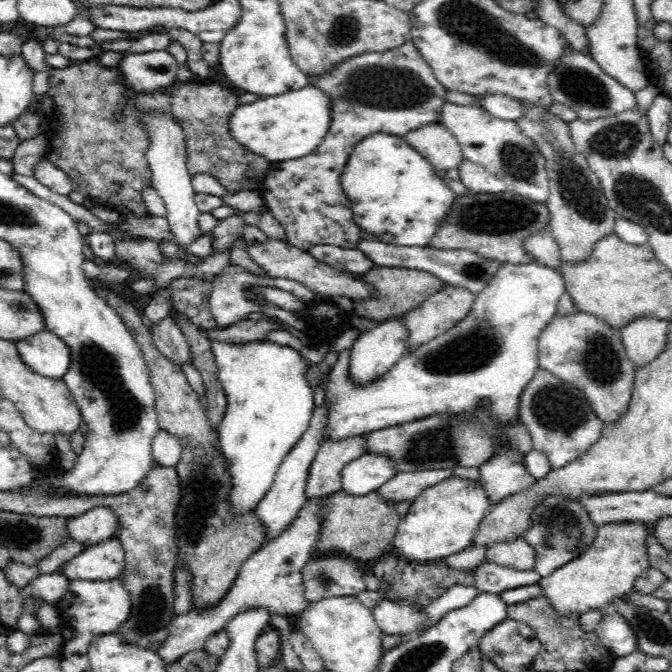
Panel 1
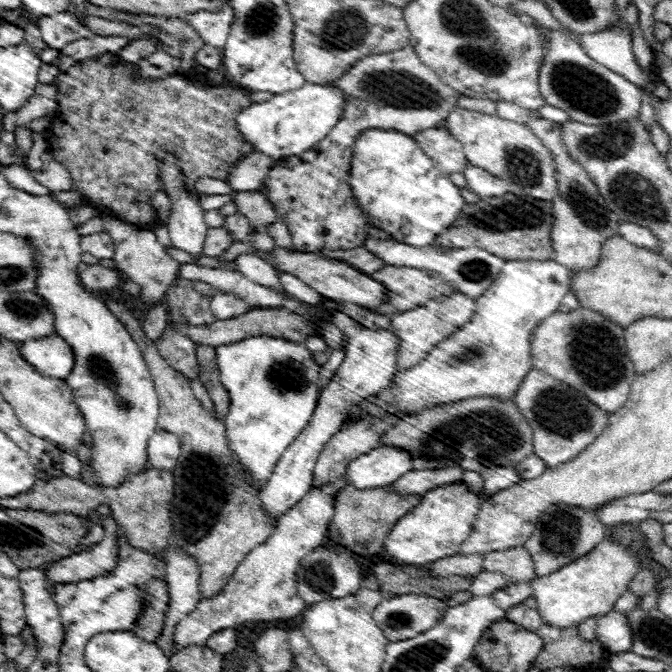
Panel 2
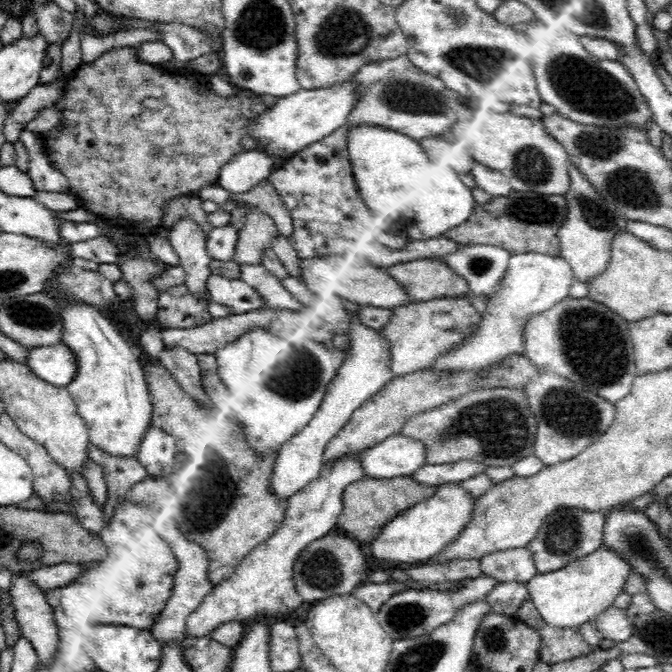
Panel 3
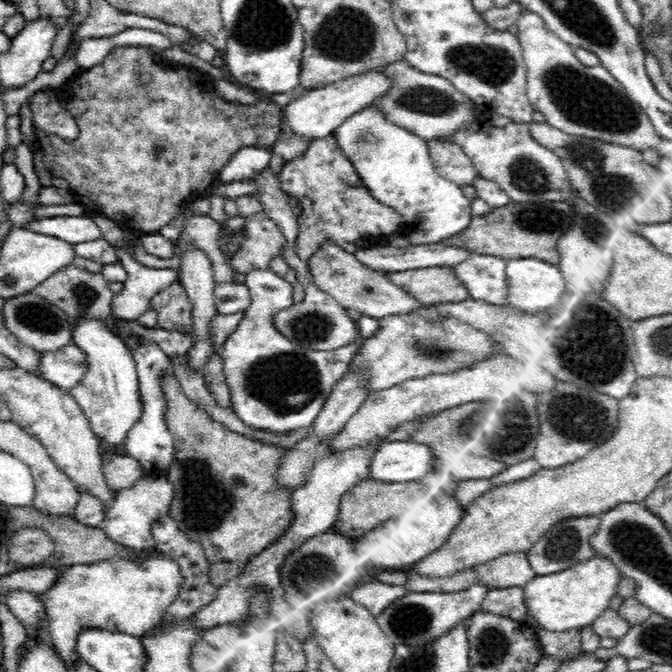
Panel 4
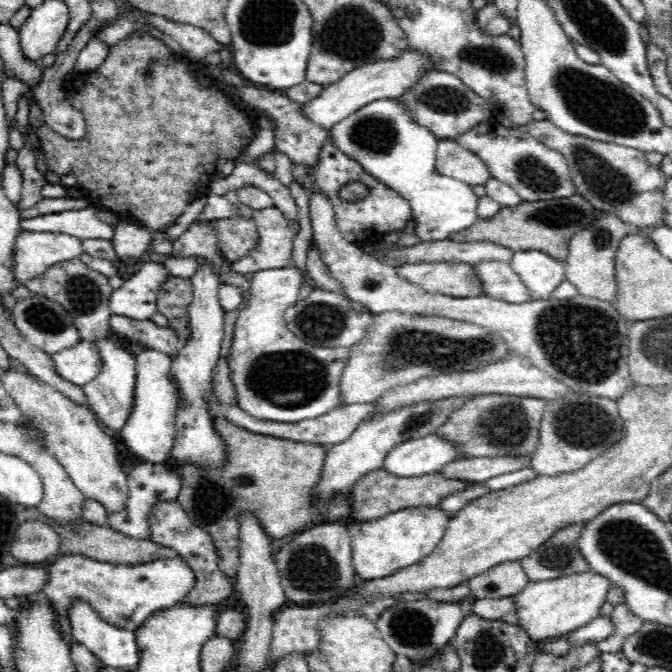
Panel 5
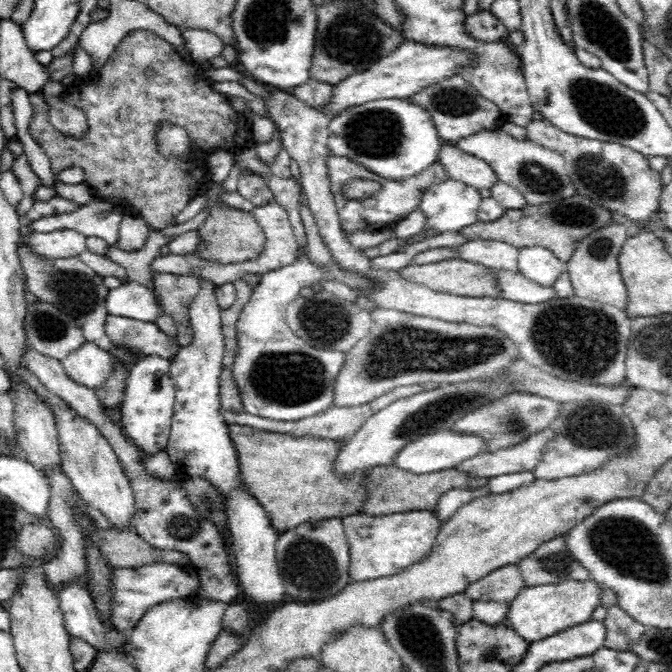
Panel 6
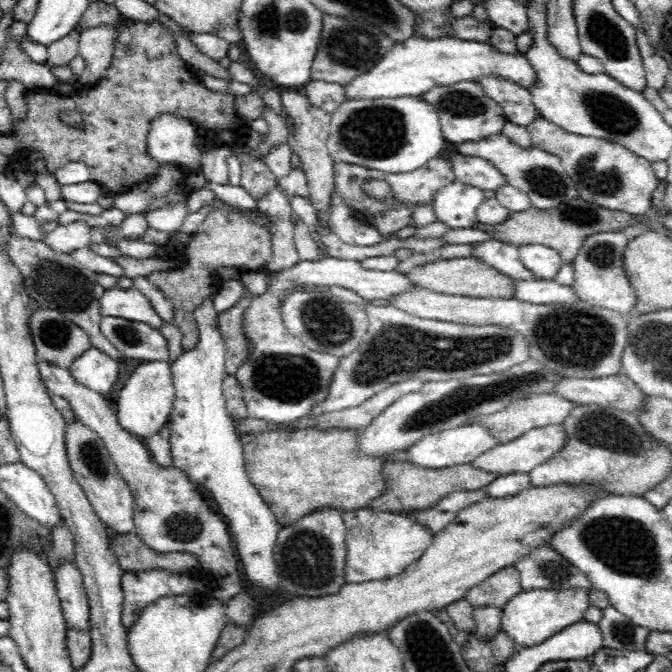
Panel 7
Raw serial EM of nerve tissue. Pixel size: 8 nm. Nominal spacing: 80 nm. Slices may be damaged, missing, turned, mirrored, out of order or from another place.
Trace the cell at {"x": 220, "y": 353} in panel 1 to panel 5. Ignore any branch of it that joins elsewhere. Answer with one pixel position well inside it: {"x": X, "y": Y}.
{"x": 276, "y": 377}

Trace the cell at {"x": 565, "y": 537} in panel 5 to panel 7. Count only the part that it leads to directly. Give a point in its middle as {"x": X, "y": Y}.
{"x": 543, "y": 569}

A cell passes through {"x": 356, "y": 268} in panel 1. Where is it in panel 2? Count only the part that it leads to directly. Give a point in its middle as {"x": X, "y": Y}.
{"x": 360, "y": 258}

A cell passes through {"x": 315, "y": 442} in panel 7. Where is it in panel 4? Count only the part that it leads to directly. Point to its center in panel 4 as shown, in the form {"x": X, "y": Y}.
{"x": 227, "y": 497}

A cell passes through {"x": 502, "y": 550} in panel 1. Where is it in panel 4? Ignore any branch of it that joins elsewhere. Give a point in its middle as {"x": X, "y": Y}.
{"x": 512, "y": 572}

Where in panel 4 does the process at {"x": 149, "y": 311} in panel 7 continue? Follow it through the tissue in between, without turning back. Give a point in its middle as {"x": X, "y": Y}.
{"x": 143, "y": 283}

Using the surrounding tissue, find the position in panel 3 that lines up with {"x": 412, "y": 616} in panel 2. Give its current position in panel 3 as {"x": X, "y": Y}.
{"x": 415, "y": 612}

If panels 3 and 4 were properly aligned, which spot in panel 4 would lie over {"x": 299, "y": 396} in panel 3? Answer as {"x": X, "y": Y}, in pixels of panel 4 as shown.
{"x": 293, "y": 403}

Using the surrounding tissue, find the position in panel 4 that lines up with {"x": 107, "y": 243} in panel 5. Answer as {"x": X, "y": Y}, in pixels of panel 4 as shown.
{"x": 104, "y": 246}

